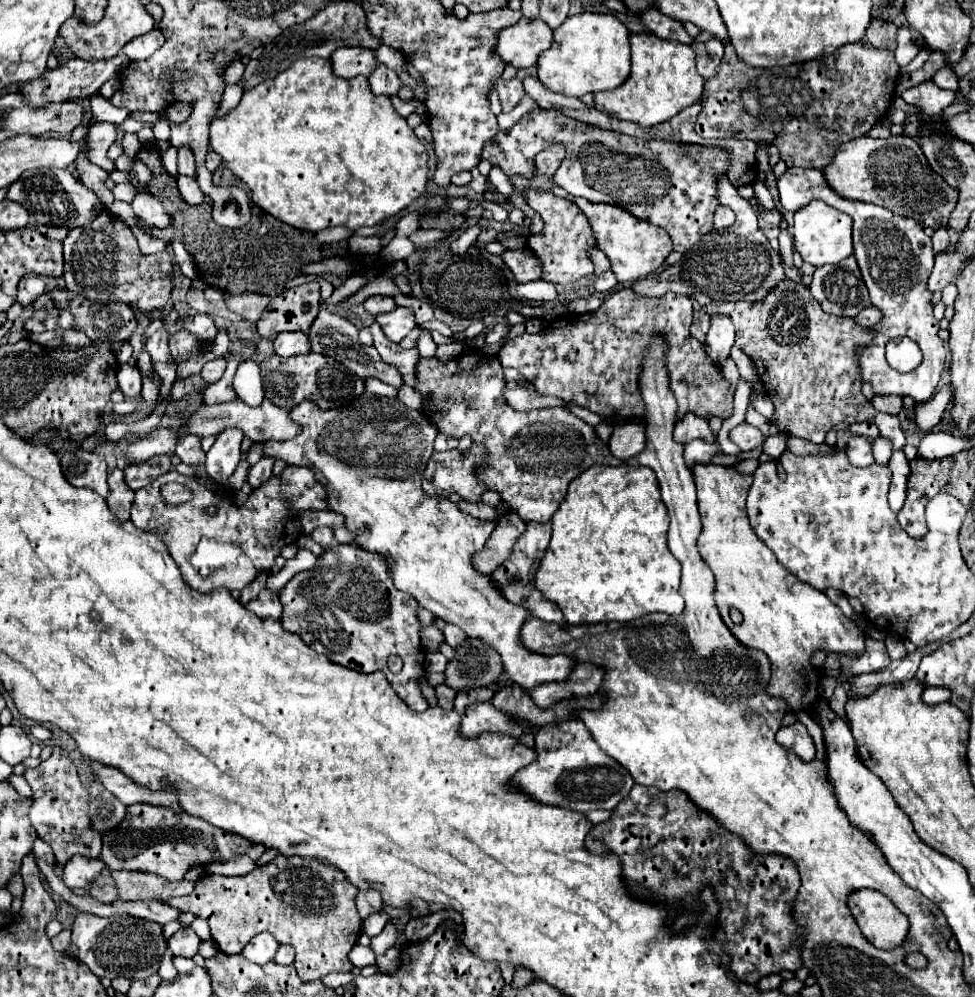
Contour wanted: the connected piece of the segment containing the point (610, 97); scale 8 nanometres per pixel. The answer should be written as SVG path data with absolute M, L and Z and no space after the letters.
M637 33L637 35L631 35L631 75L629 79L617 89L595 93L595 107L617 119L625 119L641 127L653 127L653 125L669 121L681 109L697 103L703 95L703 85L705 85L705 79L695 71L695 51L691 49L691 45L659 39L653 33Z

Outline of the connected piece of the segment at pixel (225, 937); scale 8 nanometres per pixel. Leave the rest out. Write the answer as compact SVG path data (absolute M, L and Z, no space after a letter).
M299 855L293 857L275 857L271 863L255 867L251 873L241 877L223 877L223 875L203 875L195 883L195 891L189 897L167 899L167 903L179 911L189 911L205 919L211 927L211 935L219 949L227 955L240 954L245 945L257 934L269 931L277 943L291 945L295 949L293 967L297 969L303 981L315 981L327 973L345 973L353 969L349 961L349 951L361 935L361 917L355 909L357 887L347 879L343 871L321 861L307 861Z

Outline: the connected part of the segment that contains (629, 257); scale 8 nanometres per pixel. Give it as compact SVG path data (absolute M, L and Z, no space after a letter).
M581 197L575 199L575 203L587 215L587 219L593 227L593 235L597 239L597 247L609 257L611 269L613 269L615 277L619 279L619 283L639 281L645 275L657 273L665 265L665 259L673 251L667 231L633 217L629 211L623 211L617 205L591 203Z

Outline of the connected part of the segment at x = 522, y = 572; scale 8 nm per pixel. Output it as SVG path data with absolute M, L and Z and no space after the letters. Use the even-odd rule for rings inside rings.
M527 523L527 531L517 539L509 559L501 567L495 569L493 579L495 579L497 587L503 589L503 597L509 599L511 603L517 603L517 605L529 609L535 617L545 619L549 623L567 625L561 609L555 607L555 603L551 603L549 599L545 599L545 595L535 587L535 571L539 569L539 563L541 563L541 559L545 555L549 539L551 539L551 525L549 523Z

